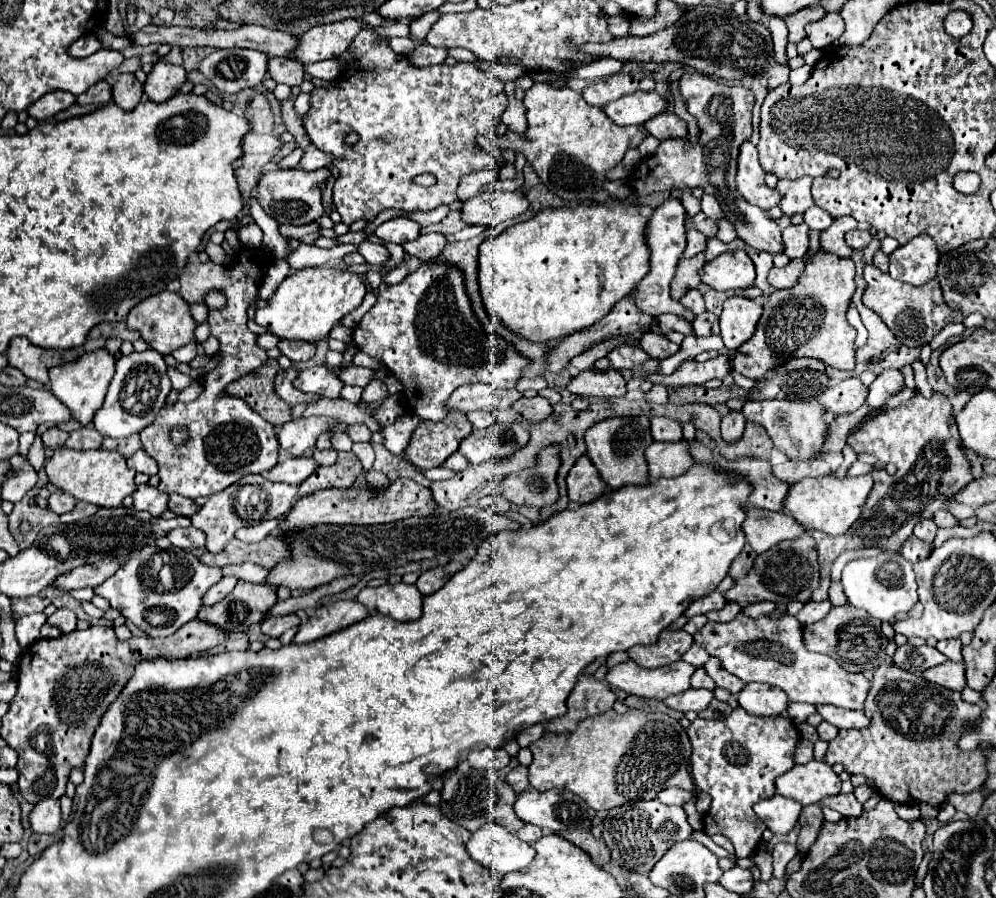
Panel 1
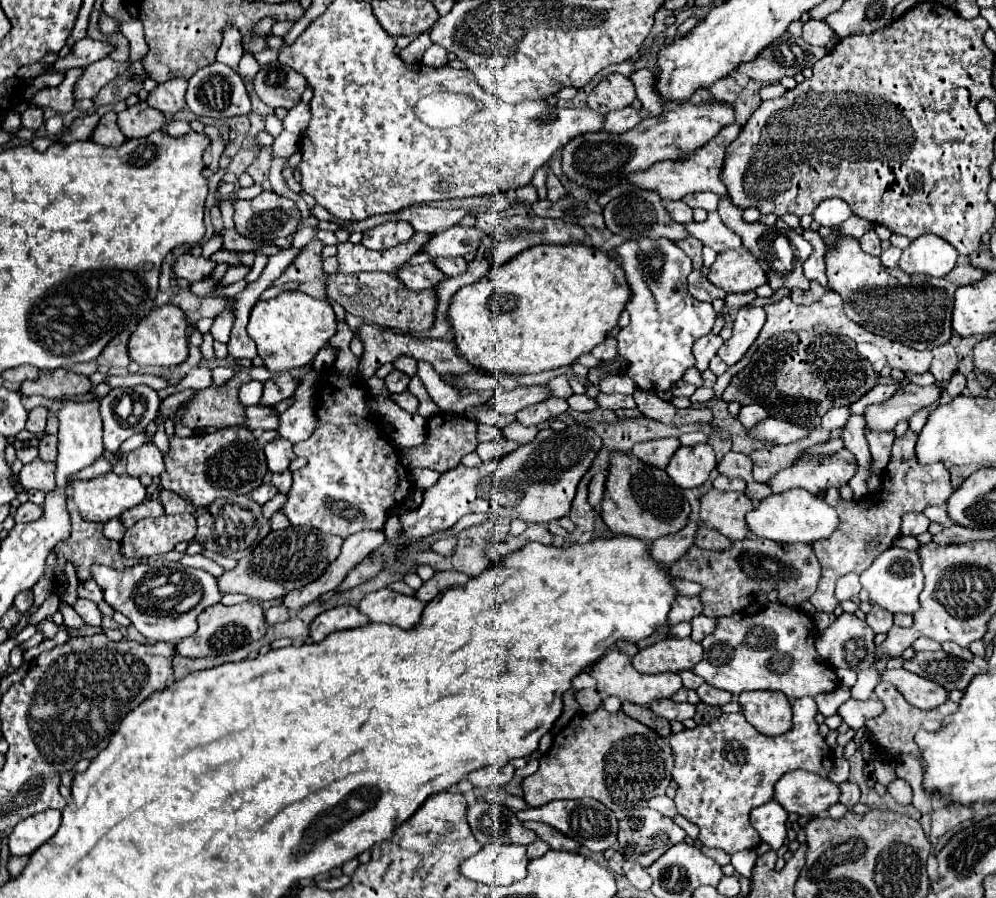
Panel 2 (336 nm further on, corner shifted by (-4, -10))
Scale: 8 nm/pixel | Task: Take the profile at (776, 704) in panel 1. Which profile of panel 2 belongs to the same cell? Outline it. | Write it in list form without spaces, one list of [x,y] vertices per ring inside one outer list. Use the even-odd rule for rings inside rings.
[[[741,692],[739,704],[745,718],[765,736],[779,736],[791,728],[791,702],[783,692]]]

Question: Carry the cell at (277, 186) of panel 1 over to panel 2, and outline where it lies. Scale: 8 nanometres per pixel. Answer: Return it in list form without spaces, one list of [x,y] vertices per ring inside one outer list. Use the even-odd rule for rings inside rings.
[[[261,192],[253,200],[235,200],[233,208],[235,230],[253,240],[291,236],[301,218],[295,202],[275,192]]]

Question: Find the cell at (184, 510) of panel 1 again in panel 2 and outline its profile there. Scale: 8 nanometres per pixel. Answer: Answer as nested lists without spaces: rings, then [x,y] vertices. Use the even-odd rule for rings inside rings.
[[[161,490],[159,492],[159,502],[165,508],[165,514],[183,514],[183,512],[195,512],[195,506],[187,500],[183,500],[179,494],[171,490]]]

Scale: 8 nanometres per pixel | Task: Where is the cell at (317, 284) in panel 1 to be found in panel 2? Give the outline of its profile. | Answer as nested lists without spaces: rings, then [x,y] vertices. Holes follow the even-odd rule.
[[[281,292],[273,300],[259,300],[247,324],[249,338],[257,344],[257,354],[271,374],[283,374],[313,362],[315,354],[335,336],[337,318],[327,300],[315,300],[305,292]]]

